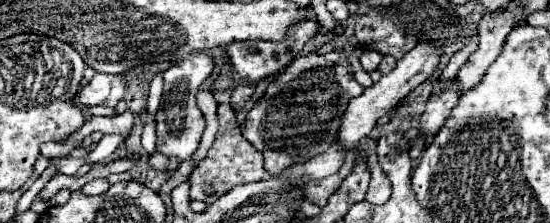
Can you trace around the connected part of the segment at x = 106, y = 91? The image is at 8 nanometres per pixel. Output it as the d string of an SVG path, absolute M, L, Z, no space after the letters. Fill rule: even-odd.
M95 73L91 83L75 97L77 107L83 105L105 105L105 107L115 107L127 89L127 81L123 75L107 75L107 73Z

